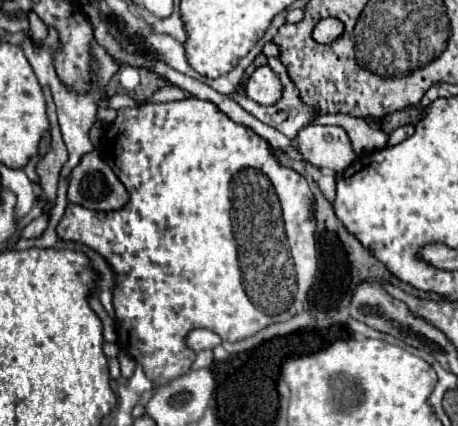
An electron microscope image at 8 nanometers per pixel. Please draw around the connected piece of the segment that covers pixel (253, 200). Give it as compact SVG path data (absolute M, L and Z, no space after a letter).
M188 97L184 101L170 101L170 103L144 103L132 109L120 109L118 117L108 125L108 129L102 135L102 143L98 147L102 159L112 167L112 171L118 175L118 179L124 183L124 187L130 193L130 201L110 213L98 213L84 209L80 205L68 203L64 217L58 223L58 237L84 243L104 255L108 263L112 263L112 269L116 271L116 279L120 279L120 287L114 291L114 309L118 319L118 347L126 351L130 357L134 357L148 375L150 381L156 385L164 385L180 375L184 375L190 369L190 363L194 363L196 353L184 345L186 335L192 329L208 327L214 333L218 333L224 341L240 341L246 337L256 335L260 329L288 321L292 315L296 315L296 303L302 303L304 309L308 307L308 291L314 285L314 279L318 275L318 257L316 257L316 219L314 219L314 195L306 183L306 179L296 173L290 167L284 167L274 157L274 151L266 139L256 135L250 127L234 123L226 113L222 113L212 101L202 101L196 97Z

